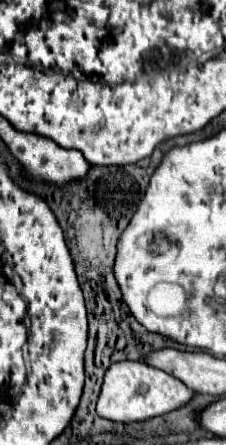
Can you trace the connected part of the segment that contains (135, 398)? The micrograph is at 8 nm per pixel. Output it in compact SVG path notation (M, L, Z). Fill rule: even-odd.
M131 360L115 362L105 372L105 382L101 388L101 396L97 400L97 414L107 420L123 424L139 422L183 406L193 398L193 394L195 392L191 392L185 384L181 384L181 380L169 376L163 370L151 368L145 362L131 362Z

